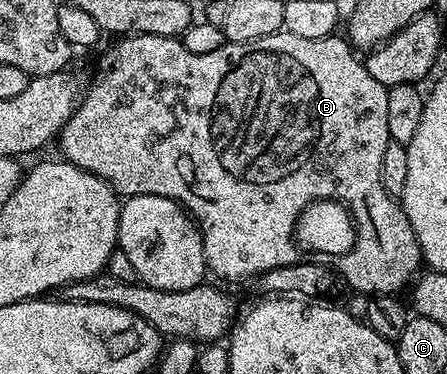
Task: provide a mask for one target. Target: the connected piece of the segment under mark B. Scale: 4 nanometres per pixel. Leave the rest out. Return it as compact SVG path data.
M283 30L243 44L223 43L221 48L212 50L212 54L192 54L192 50L182 45L181 39L172 36L124 36L107 50L106 57L102 60L102 77L91 88L89 85L83 91L82 99L78 101L78 109L74 111L72 118L68 118L56 144L62 147L61 155L69 163L108 182L119 197L156 194L178 201L196 221L198 231L202 234L207 269L226 280L242 280L245 276L258 278L268 270L293 264L291 225L298 209L302 208L302 204L306 204L307 200L314 199L314 196L342 197L349 201L350 207L354 208L355 215L358 216L359 240L353 251L341 255L337 264L332 266L335 273L345 283L347 280L354 287L355 293L393 296L401 293L401 288L405 289L419 275L424 261L418 239L406 220L401 203L390 196L380 182L380 158L384 158L384 146L388 146L391 139L388 134L388 90L383 84L376 82L372 74L368 74L365 63L361 59L357 60L354 55L355 49L338 34L324 38L300 38Z

